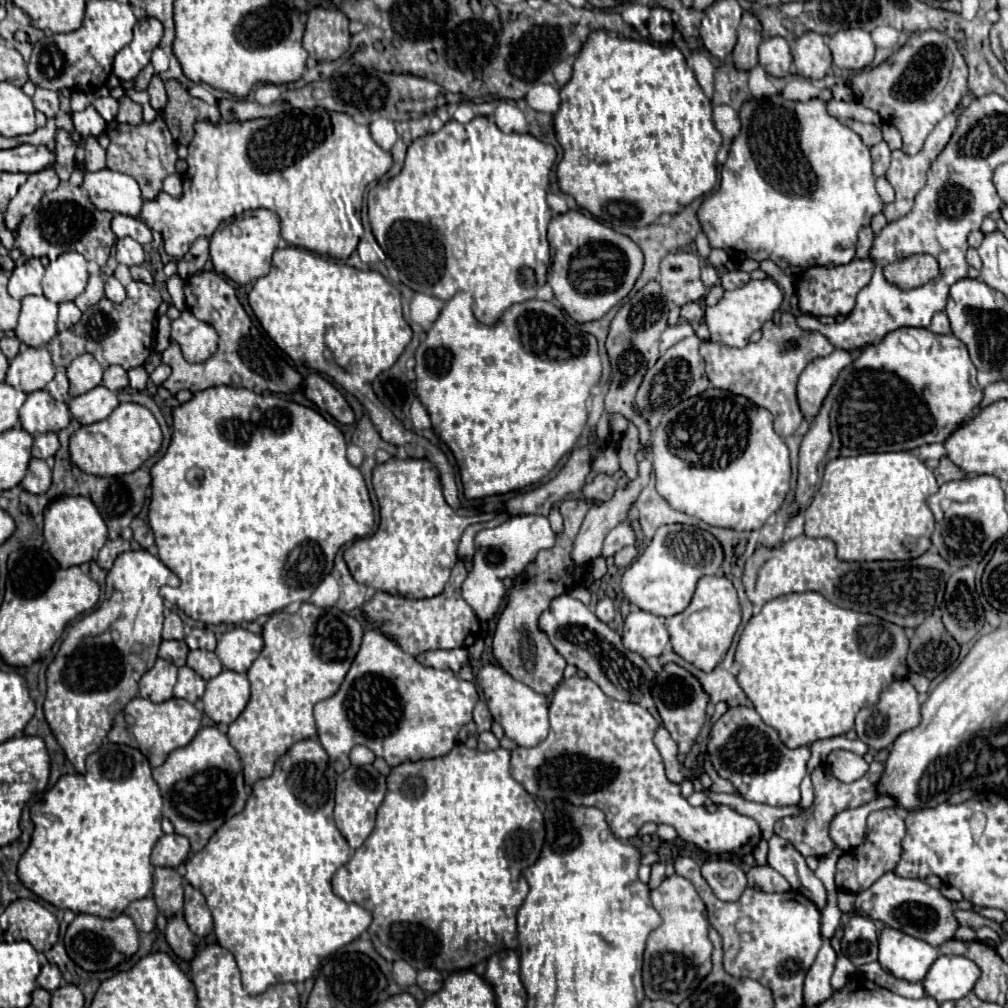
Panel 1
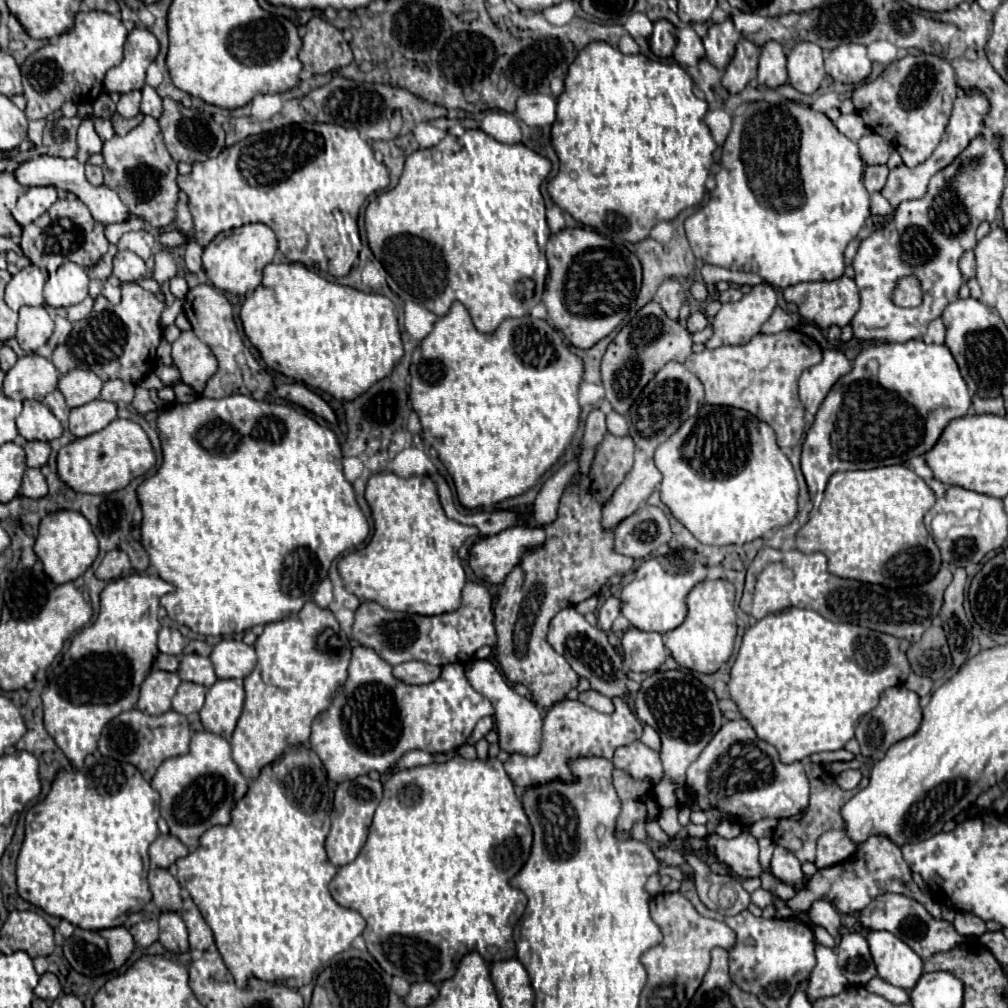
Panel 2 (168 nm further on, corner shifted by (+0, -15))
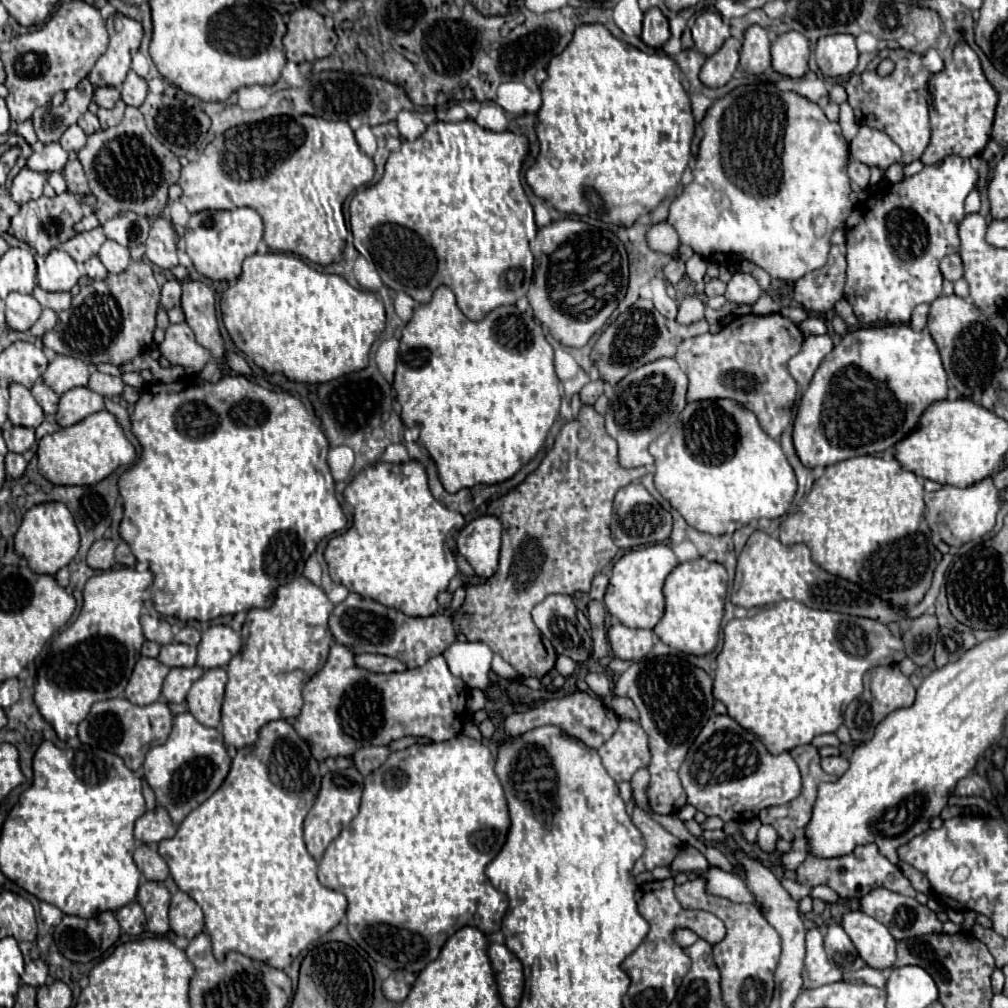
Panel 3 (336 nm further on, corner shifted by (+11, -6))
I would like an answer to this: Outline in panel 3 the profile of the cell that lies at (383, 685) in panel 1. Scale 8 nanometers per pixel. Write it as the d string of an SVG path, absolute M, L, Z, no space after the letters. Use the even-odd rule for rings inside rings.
M333 645L325 667L303 689L305 705L293 729L309 743L319 763L329 757L349 757L357 747L389 745L407 735L447 741L463 729L467 695L469 687L451 675L443 655L431 657L423 667L383 675L357 667L353 651Z

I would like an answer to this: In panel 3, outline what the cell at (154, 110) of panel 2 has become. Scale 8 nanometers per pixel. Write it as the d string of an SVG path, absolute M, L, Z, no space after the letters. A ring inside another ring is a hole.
M129 71L127 79L121 85L121 99L127 105L141 107L145 97L147 97L147 81L143 77L139 77L135 71Z

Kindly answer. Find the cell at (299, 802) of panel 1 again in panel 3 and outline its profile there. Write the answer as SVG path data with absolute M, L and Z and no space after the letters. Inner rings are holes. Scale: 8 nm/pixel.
M271 721L267 723L261 731L259 731L259 739L257 743L253 743L249 749L243 747L237 751L233 763L231 763L231 771L225 779L225 783L197 809L193 809L183 823L179 825L179 831L175 833L175 837L169 841L161 841L159 843L159 855L167 861L169 865L169 873L175 879L177 887L181 891L185 891L189 897L193 897L201 907L203 907L204 915L204 931L211 935L211 943L213 943L213 955L217 961L223 961L227 953L237 951L249 959L257 959L263 963L269 963L271 967L277 969L287 969L291 965L291 961L303 951L307 949L313 941L317 941L319 937L323 937L325 933L329 933L333 927L337 927L343 919L343 915L347 913L347 899L345 895L337 895L333 889L323 887L317 881L317 861L309 855L305 841L303 841L303 821L305 815L309 813L311 799L317 799L317 791L321 787L321 773L319 773L319 763L313 759L309 745L295 733L295 729L291 727L291 723L287 721Z

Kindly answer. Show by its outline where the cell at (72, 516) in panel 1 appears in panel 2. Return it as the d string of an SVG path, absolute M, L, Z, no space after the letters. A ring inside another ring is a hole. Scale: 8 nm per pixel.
M60 510L46 514L40 522L40 532L34 544L34 552L44 564L44 572L54 584L66 584L82 576L98 556L98 540L88 524L88 520L74 510Z

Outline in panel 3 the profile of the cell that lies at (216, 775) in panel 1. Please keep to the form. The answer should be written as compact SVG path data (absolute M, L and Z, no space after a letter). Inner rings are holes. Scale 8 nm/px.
M181 713L173 719L173 731L163 745L151 747L143 763L143 777L155 791L157 805L169 811L169 817L179 825L189 811L197 809L229 775L231 759L217 729L201 725L191 713Z

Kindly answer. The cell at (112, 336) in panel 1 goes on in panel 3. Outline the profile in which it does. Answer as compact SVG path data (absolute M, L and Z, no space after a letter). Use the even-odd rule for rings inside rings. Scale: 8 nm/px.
M133 261L123 273L107 275L103 281L81 277L79 285L81 291L73 297L71 307L59 313L59 329L43 335L43 347L57 355L81 359L87 365L123 365L149 349L161 291L147 261Z

